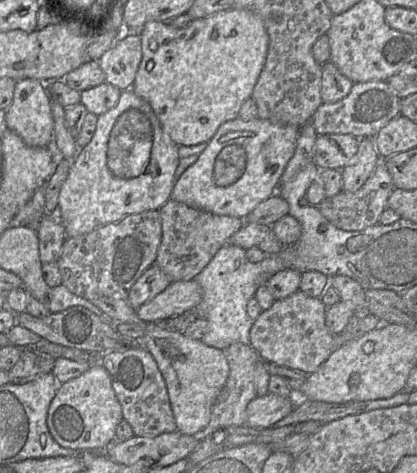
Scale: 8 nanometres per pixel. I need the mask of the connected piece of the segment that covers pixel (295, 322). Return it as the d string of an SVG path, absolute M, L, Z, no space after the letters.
M298 290L290 296L275 300L273 305L261 312L250 329L250 345L265 362L288 367L310 375L317 371L335 349L335 335L326 325L327 306L321 298L310 297Z

